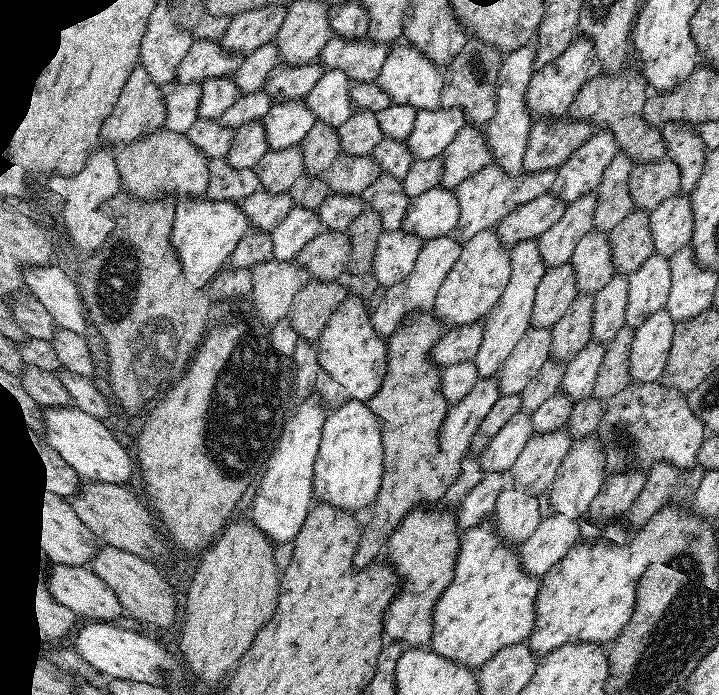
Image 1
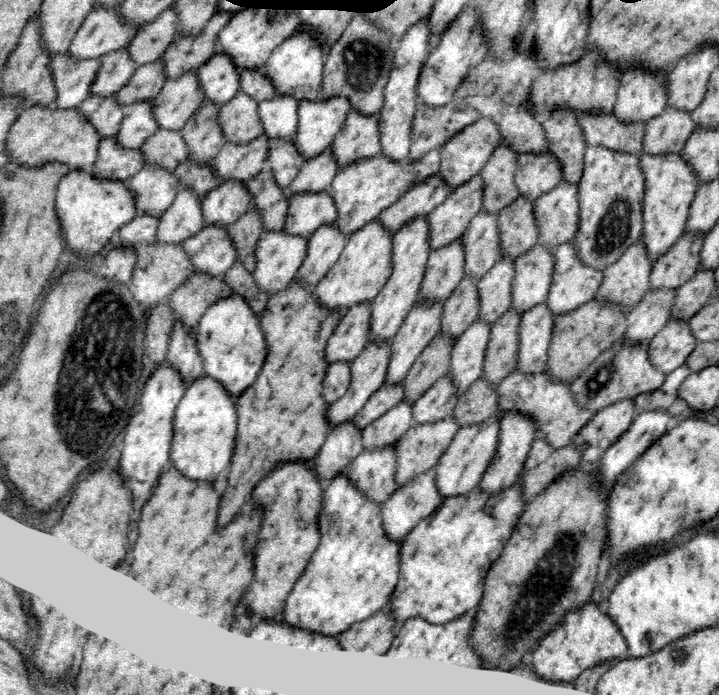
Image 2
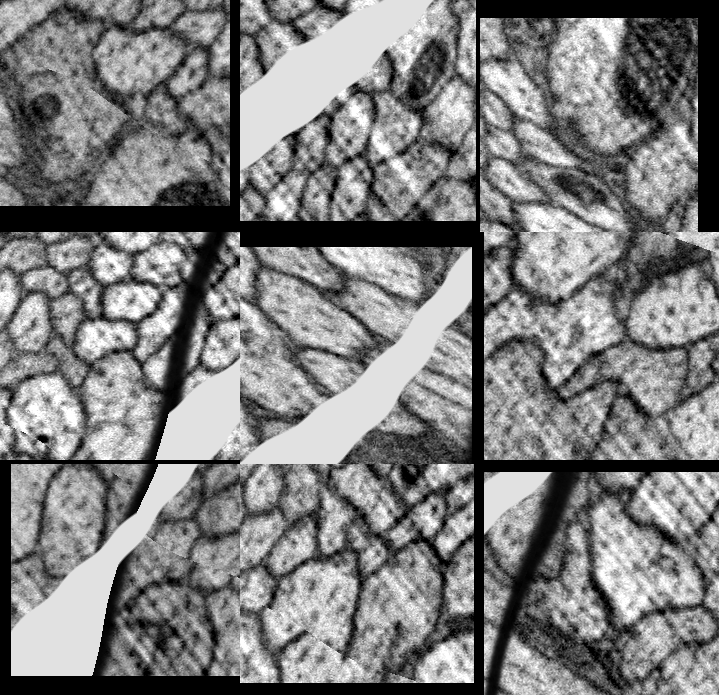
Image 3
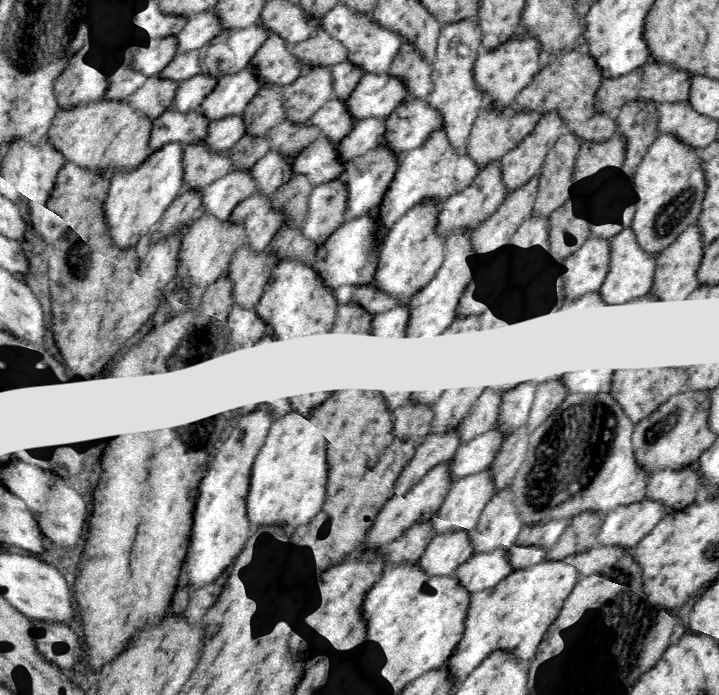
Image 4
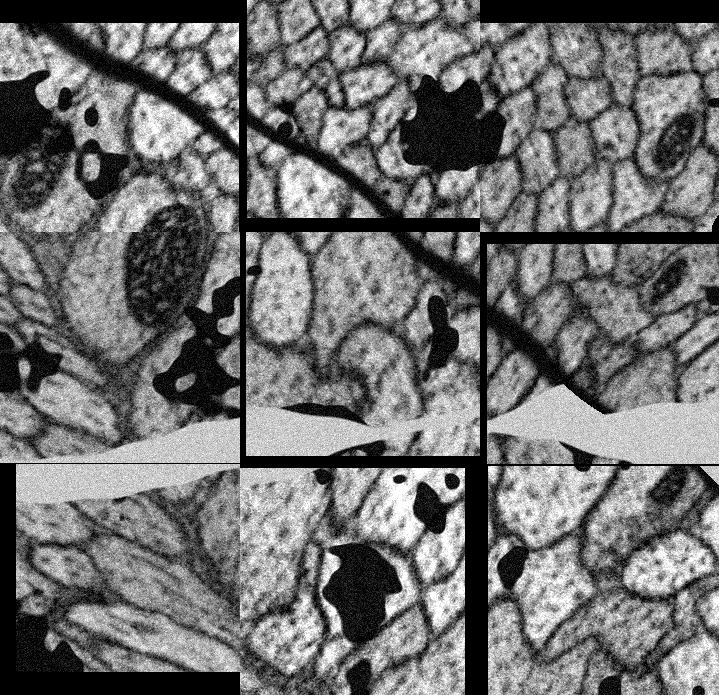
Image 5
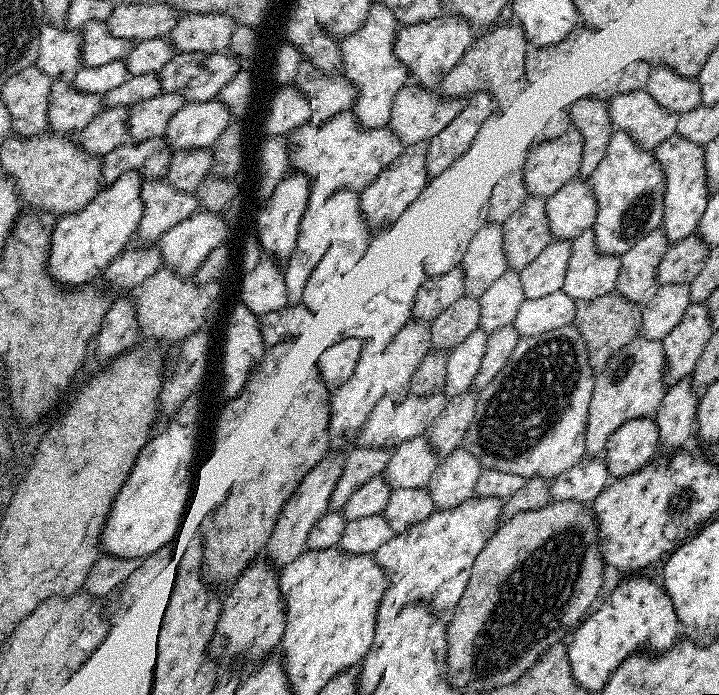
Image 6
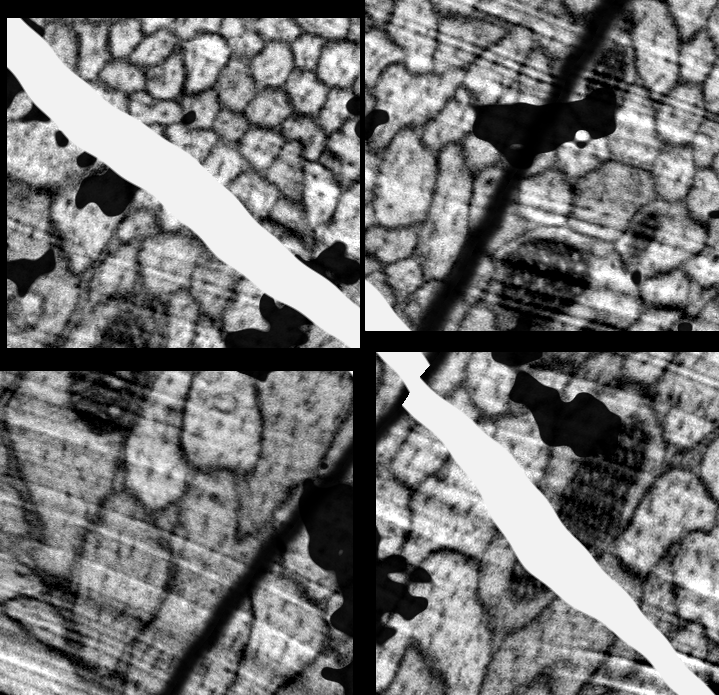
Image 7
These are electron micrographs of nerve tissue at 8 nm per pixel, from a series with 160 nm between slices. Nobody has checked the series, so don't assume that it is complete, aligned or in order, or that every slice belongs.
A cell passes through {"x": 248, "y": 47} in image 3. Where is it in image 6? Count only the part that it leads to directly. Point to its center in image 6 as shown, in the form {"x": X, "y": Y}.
{"x": 485, "y": 260}

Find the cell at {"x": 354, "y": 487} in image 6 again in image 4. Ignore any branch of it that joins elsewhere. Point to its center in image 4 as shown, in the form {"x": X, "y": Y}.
{"x": 437, "y": 449}

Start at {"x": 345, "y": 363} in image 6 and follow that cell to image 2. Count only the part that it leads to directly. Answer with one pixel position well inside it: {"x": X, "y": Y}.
{"x": 338, "y": 379}

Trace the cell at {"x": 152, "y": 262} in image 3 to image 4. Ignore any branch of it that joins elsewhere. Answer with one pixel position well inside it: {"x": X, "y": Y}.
{"x": 369, "y": 134}

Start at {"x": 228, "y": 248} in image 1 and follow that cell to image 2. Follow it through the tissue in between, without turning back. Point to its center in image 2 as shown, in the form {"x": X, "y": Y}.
{"x": 88, "y": 208}

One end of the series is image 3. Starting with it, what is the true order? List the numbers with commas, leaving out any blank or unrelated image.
3, 5, 2, 1, 7, 4, 6

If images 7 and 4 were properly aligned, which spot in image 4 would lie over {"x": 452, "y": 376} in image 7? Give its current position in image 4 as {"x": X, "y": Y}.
{"x": 482, "y": 485}

